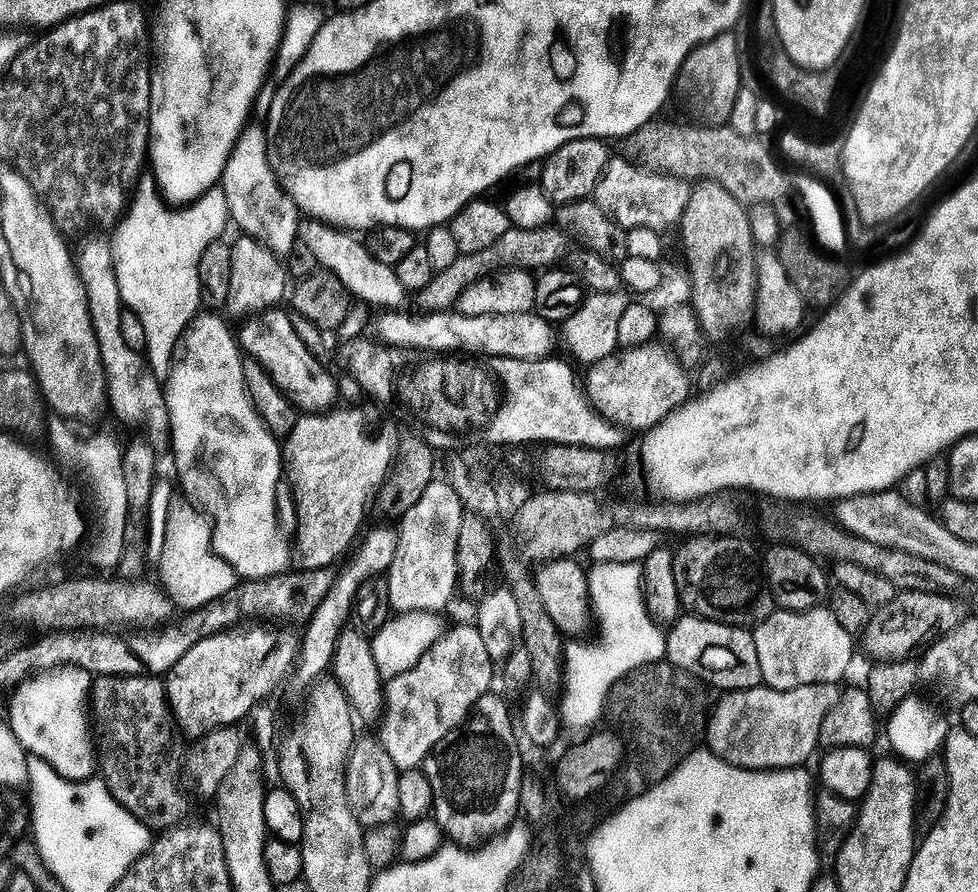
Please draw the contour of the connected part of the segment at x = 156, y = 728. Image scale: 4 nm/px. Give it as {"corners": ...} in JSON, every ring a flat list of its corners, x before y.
{"corners":[[151,674,139,676,96,676,92,682,90,720,94,725,98,772,110,794,134,818,149,830,164,834,175,830,189,819,184,812,184,800,176,796,176,781,172,780,172,736,178,729,175,719,164,722,164,714,173,714,168,702,165,681]]}

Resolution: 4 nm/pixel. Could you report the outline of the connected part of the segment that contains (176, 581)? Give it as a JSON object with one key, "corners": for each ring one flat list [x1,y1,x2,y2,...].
{"corners":[[162,478,153,483,149,495,148,550,154,554,162,552,161,583,171,595,177,599,182,598,185,606,194,612,204,606,213,605,214,600,224,597,232,590,234,592,238,575,214,552,211,521,187,500,177,483,174,480,173,482]]}

